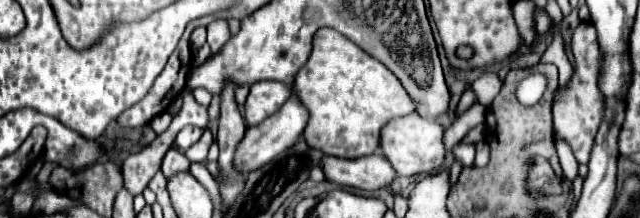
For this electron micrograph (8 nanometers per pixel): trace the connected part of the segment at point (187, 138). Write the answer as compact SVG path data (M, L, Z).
M183 127L177 137L175 137L175 147L185 153L189 147L193 147L203 135L203 129L201 127Z

